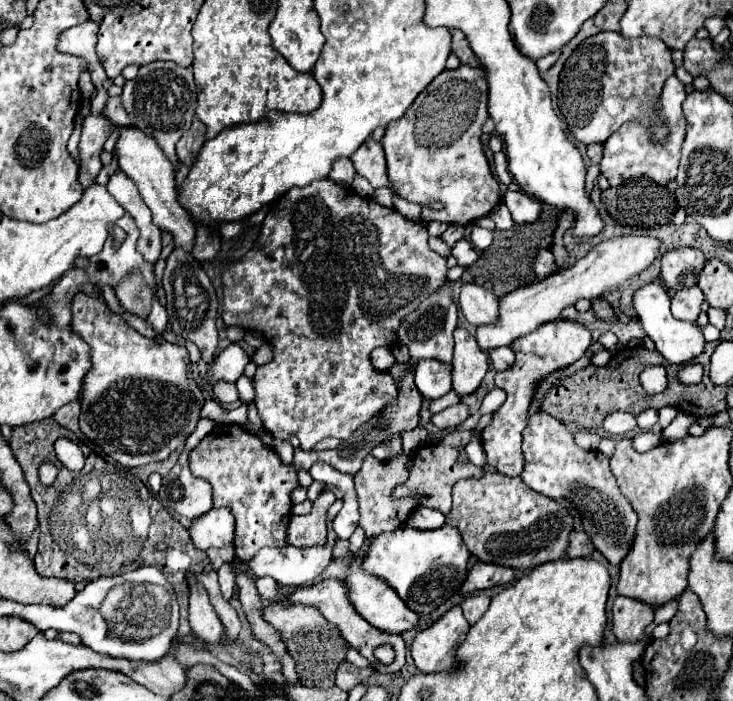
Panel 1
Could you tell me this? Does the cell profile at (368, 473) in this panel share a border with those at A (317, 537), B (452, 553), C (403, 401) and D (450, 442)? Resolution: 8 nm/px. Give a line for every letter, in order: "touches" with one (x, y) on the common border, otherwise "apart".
A: apart
B: touches (385, 531)
C: touches (361, 463)
D: touches (403, 483)

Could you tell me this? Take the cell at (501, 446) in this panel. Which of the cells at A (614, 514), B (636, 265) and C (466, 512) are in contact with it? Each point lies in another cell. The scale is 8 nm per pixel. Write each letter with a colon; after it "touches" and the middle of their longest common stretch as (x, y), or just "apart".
A: touches (521, 446)
B: touches (535, 329)
C: touches (506, 474)

